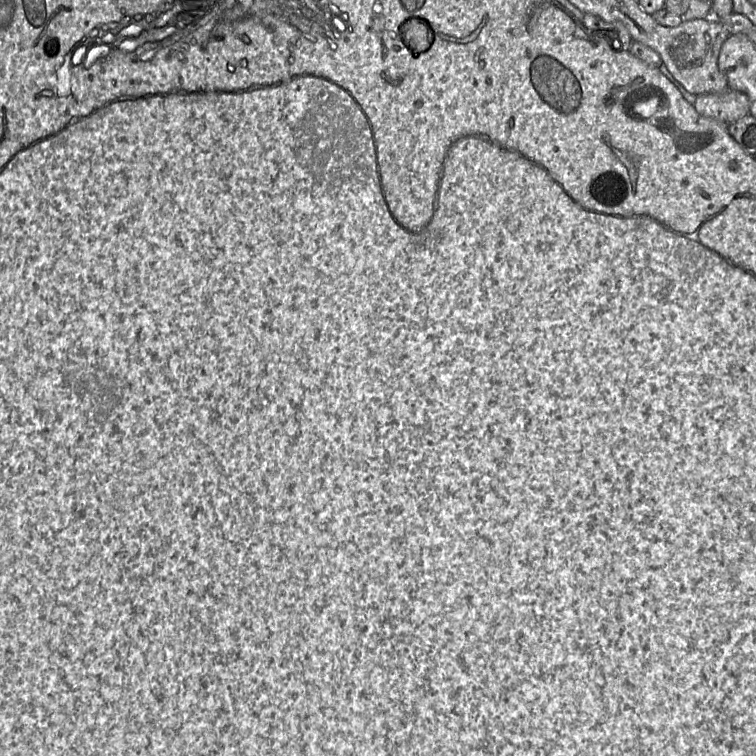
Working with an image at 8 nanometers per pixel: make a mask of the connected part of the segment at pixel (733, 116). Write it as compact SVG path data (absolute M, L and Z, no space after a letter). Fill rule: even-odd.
M730 88L721 93L698 95L693 106L700 115L726 124L731 124L750 113L748 97Z

